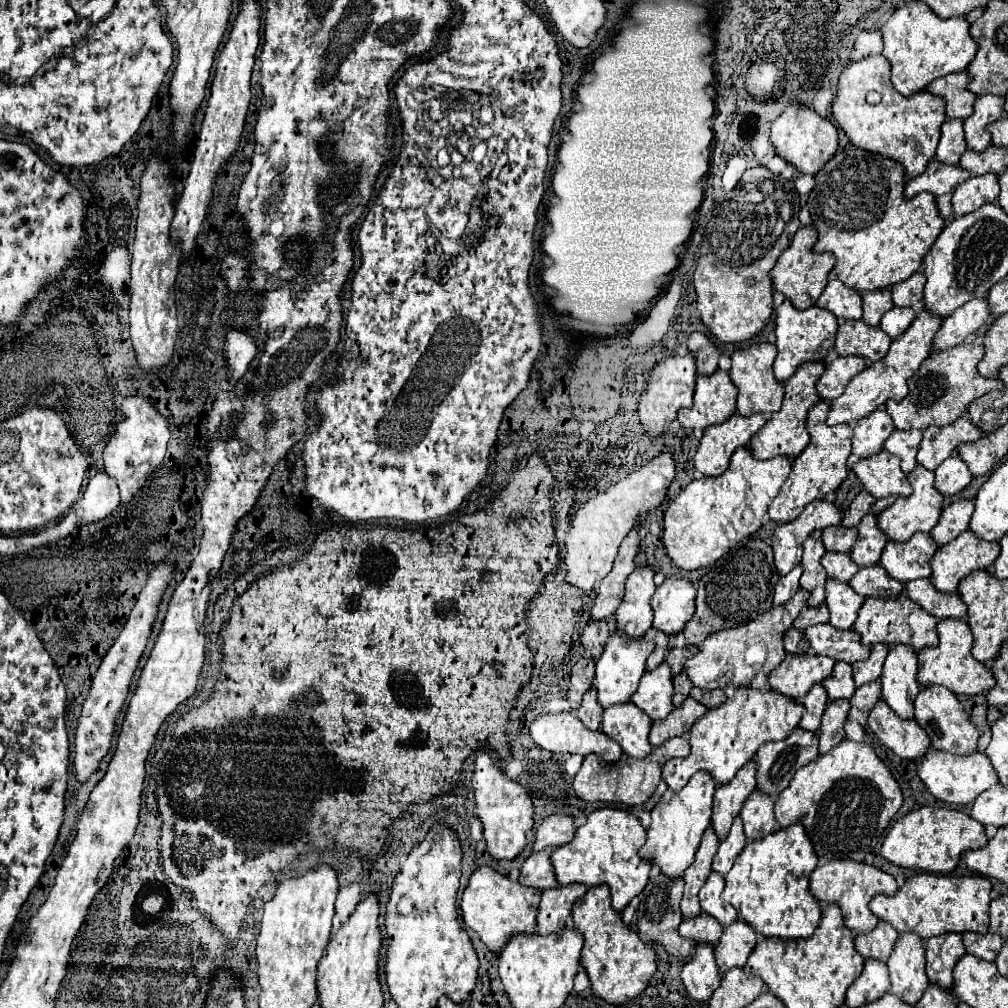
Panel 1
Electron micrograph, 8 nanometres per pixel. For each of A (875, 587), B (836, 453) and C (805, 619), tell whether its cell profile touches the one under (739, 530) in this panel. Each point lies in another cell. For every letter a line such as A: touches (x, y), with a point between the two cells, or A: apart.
A: apart
B: touches (783, 484)
C: apart

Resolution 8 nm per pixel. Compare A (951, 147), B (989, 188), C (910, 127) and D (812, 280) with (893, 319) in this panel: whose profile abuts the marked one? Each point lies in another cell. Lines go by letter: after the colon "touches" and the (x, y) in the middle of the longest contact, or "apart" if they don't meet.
A: apart
B: apart
C: apart
D: apart

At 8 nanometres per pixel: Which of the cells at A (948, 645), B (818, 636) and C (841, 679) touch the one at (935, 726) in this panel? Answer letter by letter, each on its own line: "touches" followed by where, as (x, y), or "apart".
A: touches (941, 685)
B: apart
C: apart

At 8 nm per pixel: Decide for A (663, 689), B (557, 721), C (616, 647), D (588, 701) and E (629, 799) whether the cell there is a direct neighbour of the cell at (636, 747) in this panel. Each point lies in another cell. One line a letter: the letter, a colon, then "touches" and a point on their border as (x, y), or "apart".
A: touches (641, 710)
B: touches (614, 740)
C: touches (617, 703)
D: touches (601, 719)
E: touches (638, 758)

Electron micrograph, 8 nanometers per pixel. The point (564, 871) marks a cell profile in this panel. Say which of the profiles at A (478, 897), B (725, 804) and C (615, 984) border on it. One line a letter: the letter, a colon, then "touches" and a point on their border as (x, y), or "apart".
A: apart
B: apart
C: touches (609, 895)

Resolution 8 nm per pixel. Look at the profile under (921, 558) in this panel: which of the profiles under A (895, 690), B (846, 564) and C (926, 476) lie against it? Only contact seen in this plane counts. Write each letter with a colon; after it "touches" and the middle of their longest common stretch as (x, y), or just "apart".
A: apart
B: apart
C: touches (910, 537)

